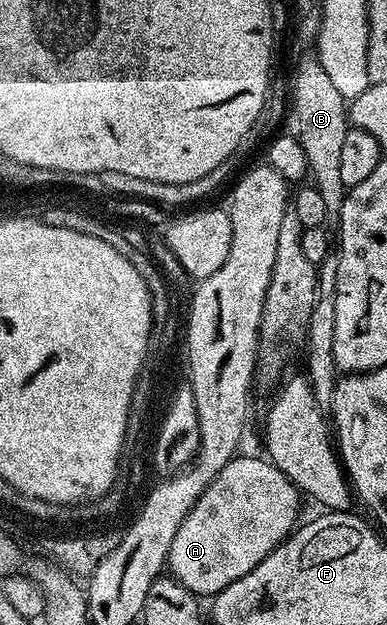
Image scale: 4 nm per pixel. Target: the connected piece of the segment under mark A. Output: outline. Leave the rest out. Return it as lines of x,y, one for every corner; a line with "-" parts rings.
236,455
232,461
225,463
225,467
221,467
213,483
205,487
189,515
185,515
181,527
177,527
177,535
173,535
173,543
169,547
166,568
170,576
181,582
189,592
203,599
220,593
225,587
229,587
229,583
241,579
241,575
249,575
249,571
253,571
253,567
257,567
261,559
268,557
281,542
291,536
300,520
299,488
270,460
262,456
243,456

